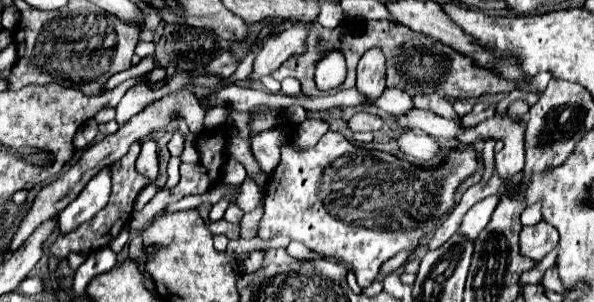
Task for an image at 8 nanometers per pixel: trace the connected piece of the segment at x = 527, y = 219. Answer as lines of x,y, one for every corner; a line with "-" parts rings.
538,203
530,205
522,211
522,225
524,227
526,225
536,225
536,223
540,223
540,219
542,219
542,215
540,215
540,205

